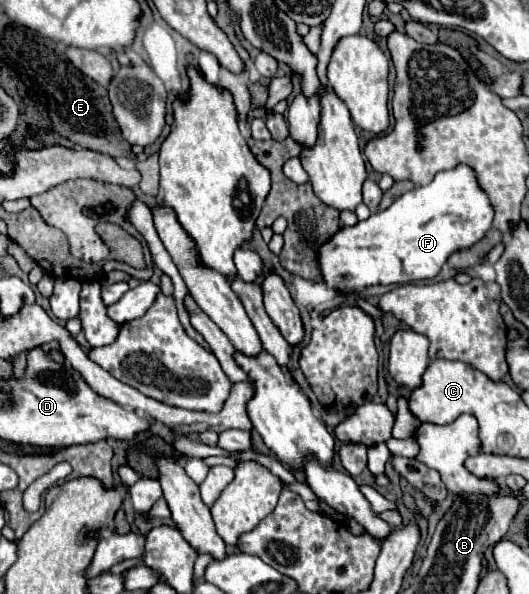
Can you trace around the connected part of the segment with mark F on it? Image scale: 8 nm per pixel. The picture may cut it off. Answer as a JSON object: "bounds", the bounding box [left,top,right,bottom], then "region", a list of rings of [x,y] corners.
{"bounds":[319,165,495,291],"region":[[[457,165],[455,169],[443,171],[443,175],[437,175],[435,179],[437,181],[431,181],[429,185],[407,191],[389,209],[373,213],[367,221],[359,221],[355,227],[341,227],[341,231],[319,249],[319,265],[325,283],[343,291],[359,291],[369,285],[403,285],[433,279],[447,263],[449,255],[469,249],[477,241],[481,241],[493,227],[495,209],[485,189],[481,189],[473,169],[469,165]]]}

